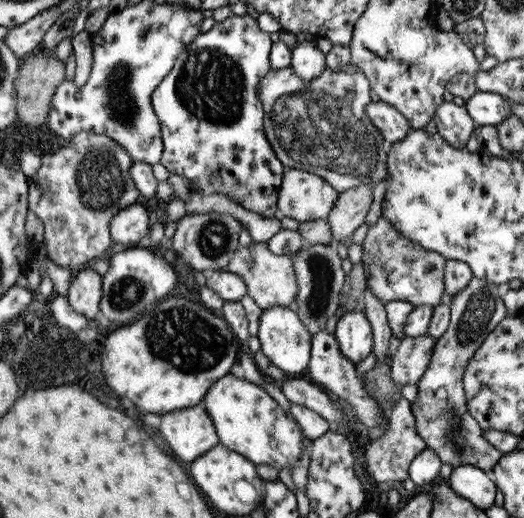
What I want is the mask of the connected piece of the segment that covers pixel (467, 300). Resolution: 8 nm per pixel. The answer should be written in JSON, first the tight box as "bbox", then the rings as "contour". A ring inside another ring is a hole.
{"bbox":[410,276,506,471],"contour":[[[472,276],[467,286],[451,297],[448,327],[436,338],[428,365],[416,382],[415,402],[410,404],[414,432],[423,440],[425,449],[432,450],[442,463],[446,462],[452,467],[473,465],[484,471],[489,470],[503,454],[485,440],[482,428],[469,414],[462,385],[469,359],[489,331],[506,315],[501,299],[503,291],[502,286]]]}

